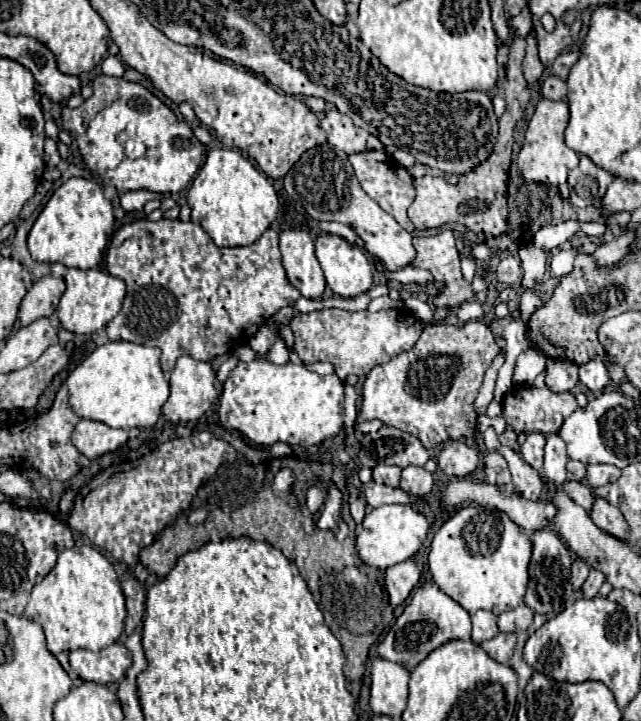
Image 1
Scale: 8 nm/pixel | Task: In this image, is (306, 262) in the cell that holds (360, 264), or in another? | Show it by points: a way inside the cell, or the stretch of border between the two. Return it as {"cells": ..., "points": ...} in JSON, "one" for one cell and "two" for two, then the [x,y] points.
{"cells":"two","points":[[315,236],[315,254],[323,269],[328,290]]}

